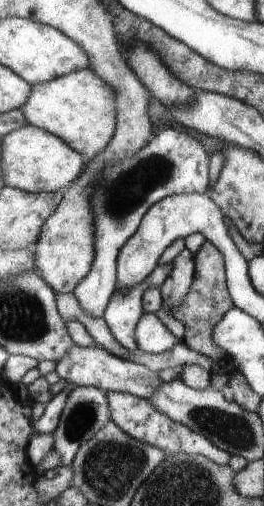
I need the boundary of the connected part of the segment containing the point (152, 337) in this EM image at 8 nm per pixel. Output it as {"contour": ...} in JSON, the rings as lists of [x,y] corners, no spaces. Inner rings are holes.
{"contour":[[[143,313],[133,334],[133,340],[144,353],[161,354],[182,341],[159,320],[156,313]]]}

